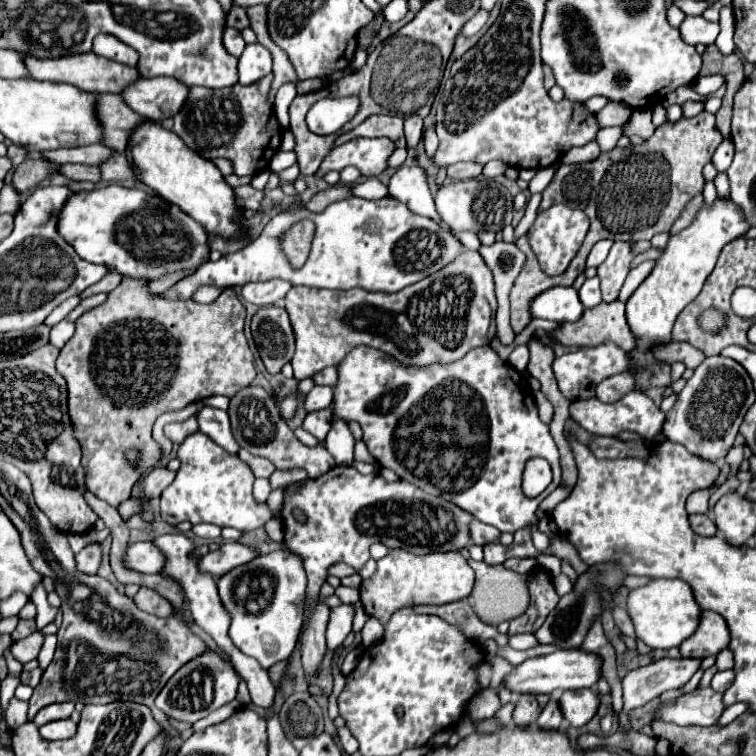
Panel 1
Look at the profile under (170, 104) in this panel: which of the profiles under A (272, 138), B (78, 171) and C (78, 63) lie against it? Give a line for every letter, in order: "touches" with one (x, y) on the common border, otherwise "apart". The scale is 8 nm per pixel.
A: touches (180, 107)
B: apart
C: touches (129, 84)

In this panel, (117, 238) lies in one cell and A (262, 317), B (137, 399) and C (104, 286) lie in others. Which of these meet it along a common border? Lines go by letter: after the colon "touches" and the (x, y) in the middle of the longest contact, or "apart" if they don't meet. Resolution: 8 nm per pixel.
A: apart
B: touches (134, 277)
C: touches (115, 271)

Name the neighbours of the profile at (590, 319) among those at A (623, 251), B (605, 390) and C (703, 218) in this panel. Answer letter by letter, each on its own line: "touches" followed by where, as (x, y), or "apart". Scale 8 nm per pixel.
A: touches (610, 301)
B: apart
C: touches (629, 326)

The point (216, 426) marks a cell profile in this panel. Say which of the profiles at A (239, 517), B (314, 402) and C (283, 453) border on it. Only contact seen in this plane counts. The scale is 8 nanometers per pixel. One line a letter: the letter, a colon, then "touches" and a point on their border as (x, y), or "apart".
A: touches (216, 443)
B: apart
C: touches (231, 429)

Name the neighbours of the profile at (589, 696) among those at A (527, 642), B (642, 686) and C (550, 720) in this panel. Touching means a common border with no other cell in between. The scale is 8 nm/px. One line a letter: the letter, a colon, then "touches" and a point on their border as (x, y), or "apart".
A: apart
B: apart
C: touches (560, 711)

